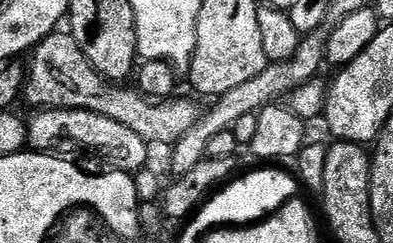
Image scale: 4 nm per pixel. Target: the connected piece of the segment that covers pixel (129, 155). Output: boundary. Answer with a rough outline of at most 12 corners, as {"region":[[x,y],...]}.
{"region":[[43,109],[28,121],[34,151],[91,149],[122,171],[147,168],[136,131],[79,109]]}

